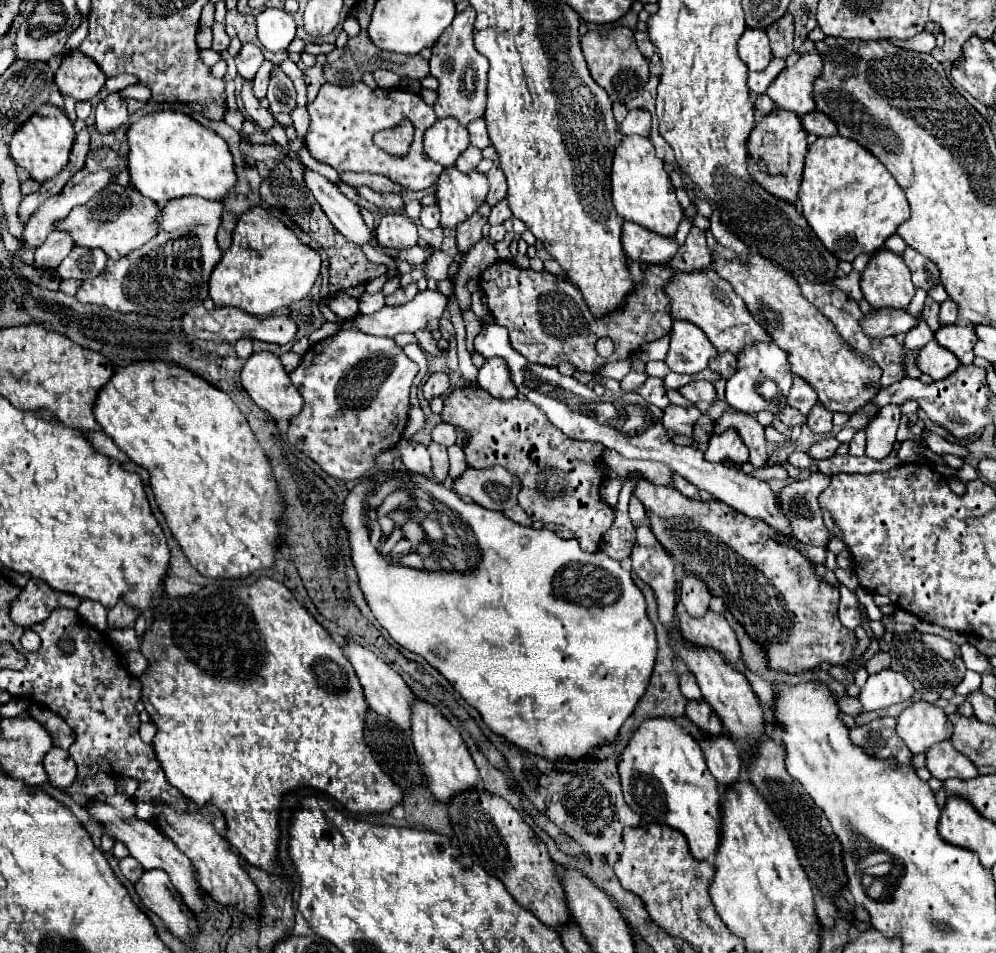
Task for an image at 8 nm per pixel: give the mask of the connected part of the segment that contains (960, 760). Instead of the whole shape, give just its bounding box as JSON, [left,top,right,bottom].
[925,741,979,781]

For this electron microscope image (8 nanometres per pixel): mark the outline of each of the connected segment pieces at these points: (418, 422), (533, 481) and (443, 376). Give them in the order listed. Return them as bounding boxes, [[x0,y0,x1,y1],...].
[[403,405,425,439],[441,385,615,553],[423,371,449,399]]

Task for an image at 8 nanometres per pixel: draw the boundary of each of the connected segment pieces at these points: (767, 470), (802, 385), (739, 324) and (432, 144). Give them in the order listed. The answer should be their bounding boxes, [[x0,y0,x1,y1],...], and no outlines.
[[751,465,787,481],[787,377,817,415],[663,267,771,355],[423,119,469,167]]

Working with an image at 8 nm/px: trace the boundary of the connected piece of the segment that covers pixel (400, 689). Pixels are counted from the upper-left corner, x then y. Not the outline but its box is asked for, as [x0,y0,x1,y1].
[343,643,413,729]

